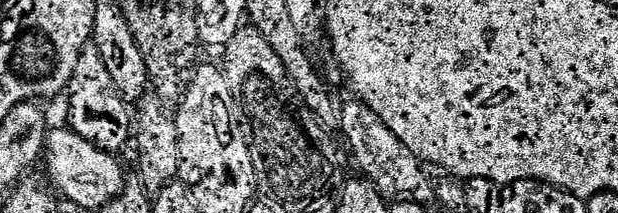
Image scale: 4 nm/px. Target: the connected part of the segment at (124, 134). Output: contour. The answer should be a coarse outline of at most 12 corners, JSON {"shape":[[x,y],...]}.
{"shape":[[94,44],[71,78],[70,130],[119,153],[134,118]]}

